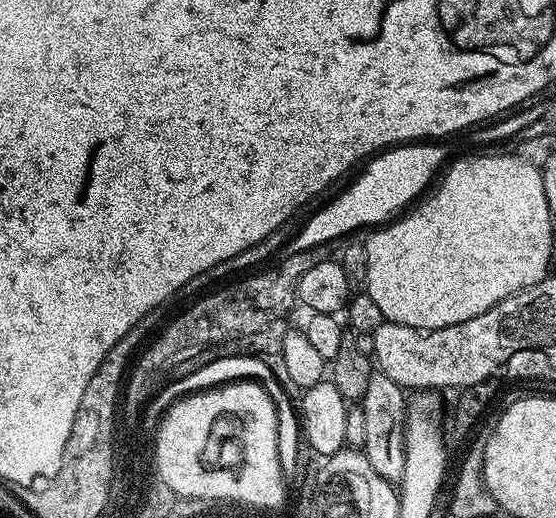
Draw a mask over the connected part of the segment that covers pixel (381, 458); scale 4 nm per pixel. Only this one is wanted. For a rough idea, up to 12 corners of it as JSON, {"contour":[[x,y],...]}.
{"contour":[[373,371],[362,452],[382,479],[406,471],[406,390]]}

